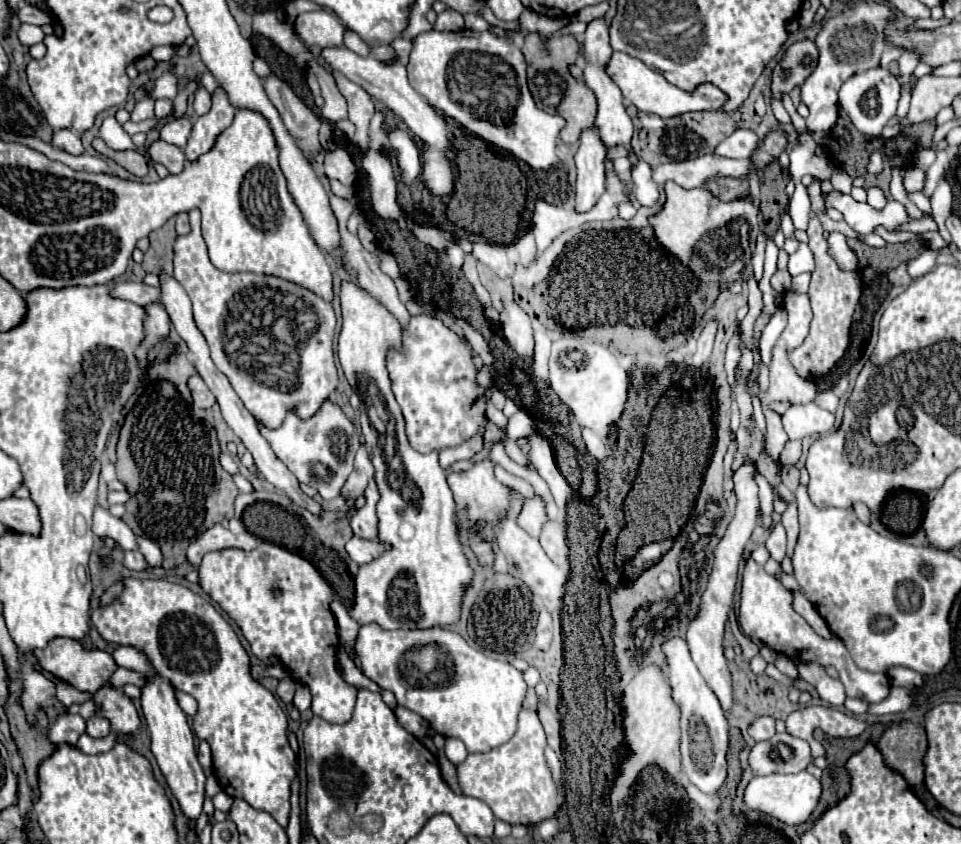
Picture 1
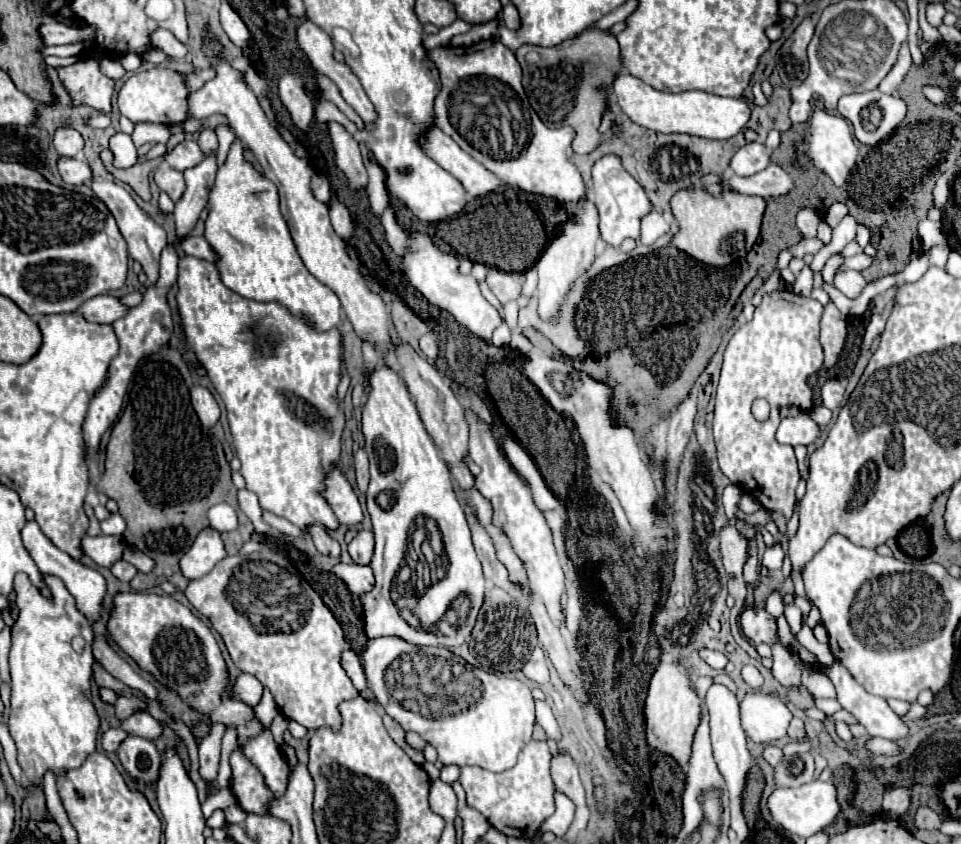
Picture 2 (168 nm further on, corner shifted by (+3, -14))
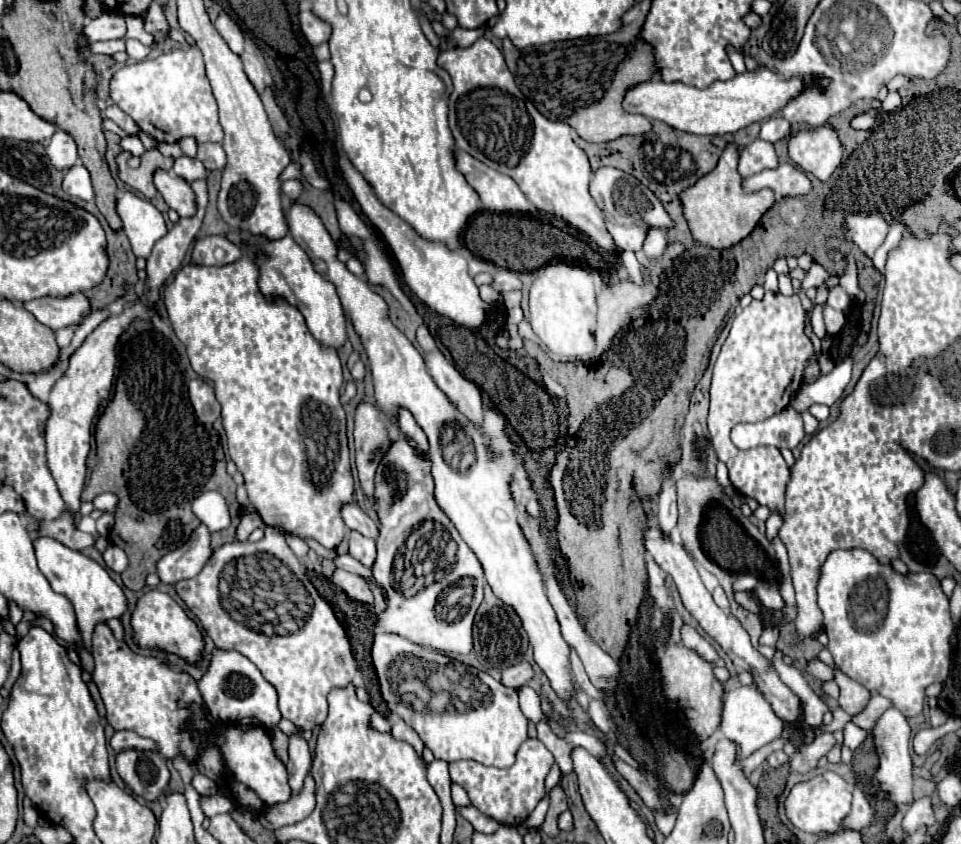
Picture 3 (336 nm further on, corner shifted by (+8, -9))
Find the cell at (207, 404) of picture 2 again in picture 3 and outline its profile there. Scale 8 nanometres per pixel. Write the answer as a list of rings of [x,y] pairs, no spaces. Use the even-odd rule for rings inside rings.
[[[193,379],[187,383],[187,390],[199,423],[205,429],[212,429],[215,419],[221,413],[221,405],[217,403],[213,389],[203,379]]]

